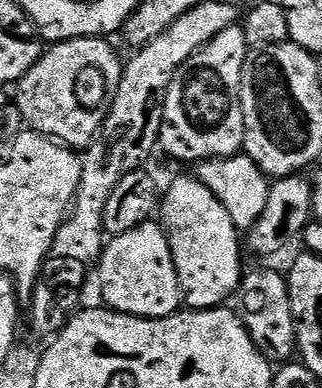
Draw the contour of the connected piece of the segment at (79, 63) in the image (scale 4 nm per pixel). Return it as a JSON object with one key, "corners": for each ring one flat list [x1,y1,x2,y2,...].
{"corners":[[83,38,81,40,63,40,55,43,53,46,47,47,42,53,42,57,22,75,21,80,17,81,16,89,18,88,18,100,16,96,16,107,19,117,24,121,25,127,32,132,38,132,42,136,48,136,51,140,66,145,68,148,75,150,85,150,95,143,96,137,101,133,102,124,106,121,106,116,110,112,112,102,116,98,116,90,120,86,120,78,124,67,123,61,118,61,118,56,112,49,106,45,107,41,102,38]]}

